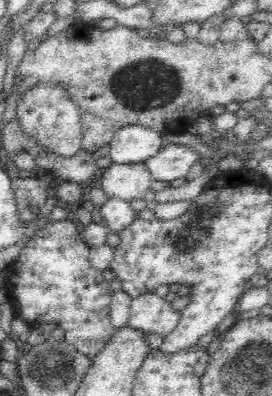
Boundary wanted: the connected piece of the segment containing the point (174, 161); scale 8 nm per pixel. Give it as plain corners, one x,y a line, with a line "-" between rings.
168,143
156,156
147,158
143,163
151,172
152,180
172,182
176,178
184,178
199,158
190,146

